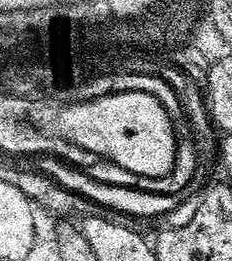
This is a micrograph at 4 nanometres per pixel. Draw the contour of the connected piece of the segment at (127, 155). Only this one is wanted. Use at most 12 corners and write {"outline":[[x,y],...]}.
{"outline":[[122,90],[70,105],[74,144],[139,179],[175,163],[172,116]]}

